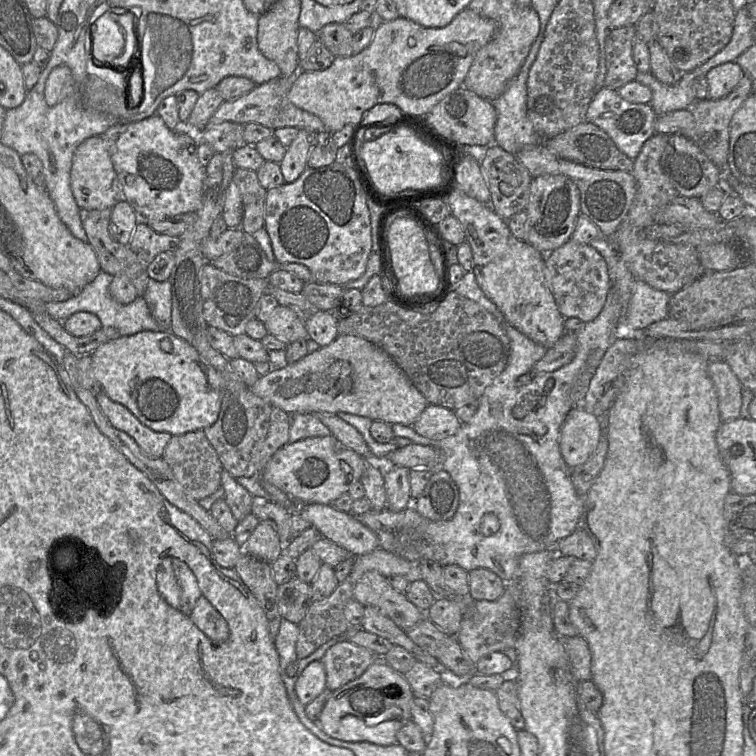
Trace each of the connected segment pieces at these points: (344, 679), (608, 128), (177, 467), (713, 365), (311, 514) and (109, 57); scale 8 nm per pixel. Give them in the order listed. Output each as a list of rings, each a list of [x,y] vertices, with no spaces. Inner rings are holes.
[[[341,641],[334,644],[326,651],[324,656],[320,660],[325,667],[326,688],[334,691],[347,684],[348,682],[357,679],[366,671],[366,669],[371,664],[373,664],[378,659],[383,658],[378,658],[370,650],[357,646],[350,641]]]
[[[603,86],[596,91],[586,113],[586,121],[604,130],[618,149],[635,160],[643,144],[655,131],[657,115],[650,103],[631,103],[623,99],[617,90]]]
[[[203,430],[172,436],[162,458],[168,463],[185,492],[197,501],[210,496],[221,486],[221,473],[224,468]]]
[[[709,360],[707,372],[717,392],[722,422],[739,418],[743,387],[737,376],[724,360]]]
[[[303,504],[297,507],[296,512],[309,521],[322,537],[343,547],[350,556],[361,556],[379,548],[376,534],[351,512],[324,504]]]
[[[103,13],[91,25],[91,53],[92,56],[105,65],[113,65],[124,49],[124,35],[121,26],[117,23],[115,13]]]

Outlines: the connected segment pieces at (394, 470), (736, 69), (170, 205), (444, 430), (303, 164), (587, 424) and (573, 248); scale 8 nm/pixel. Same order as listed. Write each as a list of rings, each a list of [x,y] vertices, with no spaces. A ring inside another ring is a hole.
[[[387,466],[384,471],[387,508],[393,511],[402,511],[414,506],[410,494],[409,469],[402,466]]]
[[[727,62],[711,68],[705,75],[708,97],[720,99],[728,95],[739,83],[744,72],[736,62]]]
[[[154,114],[137,122],[114,125],[100,135],[117,173],[121,196],[133,207],[140,221],[196,213],[201,207],[207,173],[198,159],[195,133],[171,130]]]
[[[429,404],[412,427],[425,438],[440,440],[455,435],[461,425],[454,410]]]
[[[299,130],[298,135],[287,148],[283,160],[279,163],[286,183],[296,181],[307,168],[307,159],[316,142],[317,133]]]
[[[582,405],[573,407],[562,424],[559,440],[560,451],[568,467],[574,468],[586,462],[602,435],[602,419]]]
[[[570,239],[563,246],[545,255],[549,285],[557,307],[564,318],[593,321],[602,311],[611,288],[608,268],[603,256],[589,244]]]

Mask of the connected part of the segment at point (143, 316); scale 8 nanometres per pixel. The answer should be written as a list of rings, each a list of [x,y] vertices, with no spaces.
[[[100,271],[93,282],[85,286],[79,293],[73,295],[70,299],[63,302],[48,302],[45,303],[46,312],[54,319],[63,322],[76,312],[90,312],[96,315],[102,327],[115,328],[121,336],[129,336],[141,331],[161,332],[169,329],[164,329],[152,316],[143,297],[137,297],[129,304],[120,304],[115,301],[110,293],[109,286],[113,276]]]

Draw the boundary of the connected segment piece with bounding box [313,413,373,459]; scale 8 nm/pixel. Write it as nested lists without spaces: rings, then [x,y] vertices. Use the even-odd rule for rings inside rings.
[[[313,413],[330,430],[331,434],[342,444],[354,450],[366,459],[373,459],[370,448],[362,435],[350,424],[340,419],[336,414]]]

